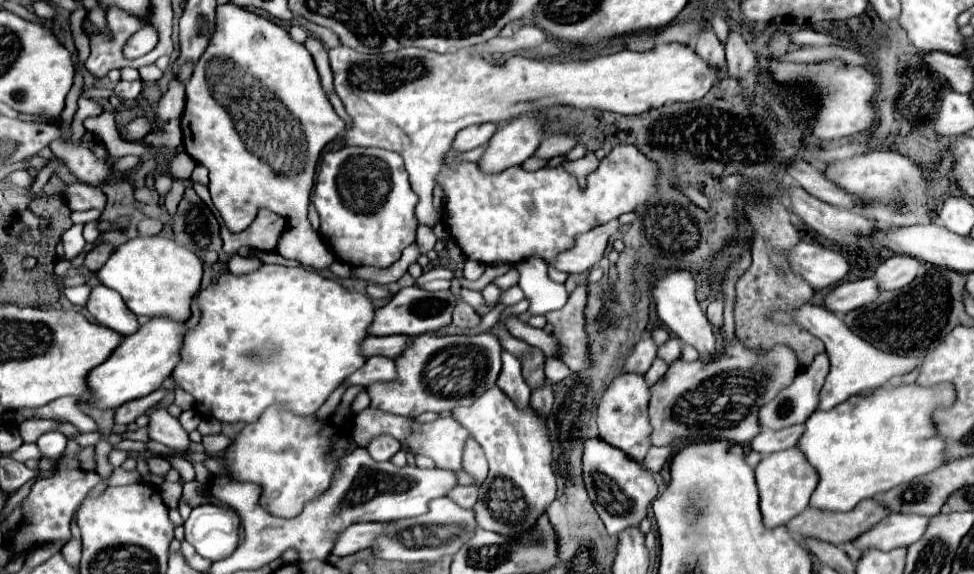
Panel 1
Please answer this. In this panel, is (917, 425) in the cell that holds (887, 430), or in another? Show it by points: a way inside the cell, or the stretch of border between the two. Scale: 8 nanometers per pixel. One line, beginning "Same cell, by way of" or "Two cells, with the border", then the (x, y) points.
Same cell, by way of (903, 434)

